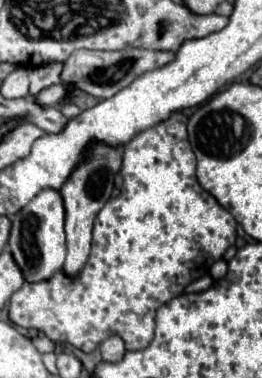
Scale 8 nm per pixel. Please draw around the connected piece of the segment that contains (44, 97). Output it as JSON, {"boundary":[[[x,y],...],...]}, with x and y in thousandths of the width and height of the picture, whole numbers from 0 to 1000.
{"boundary":[[[191,228],[176,238],[160,238],[145,254],[137,254],[137,270],[153,270],[160,280],[214,280],[244,254],[260,249],[260,228]]]}

